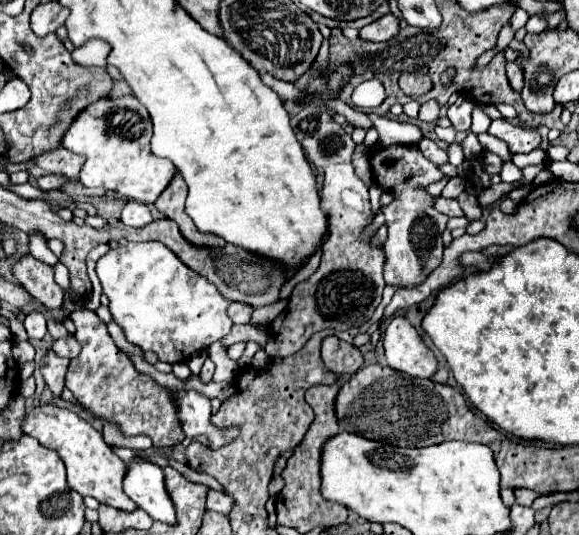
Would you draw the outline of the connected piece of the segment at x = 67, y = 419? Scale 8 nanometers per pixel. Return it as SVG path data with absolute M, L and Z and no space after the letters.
M39 405L39 407L33 407L23 417L21 429L23 433L35 437L43 447L59 453L59 457L65 461L65 467L67 467L67 483L79 495L83 497L91 495L99 503L105 503L123 511L137 509L137 505L131 499L127 499L121 485L127 465L111 451L111 447L103 441L101 433L95 431L77 413L73 413L71 409L61 409L57 405Z

